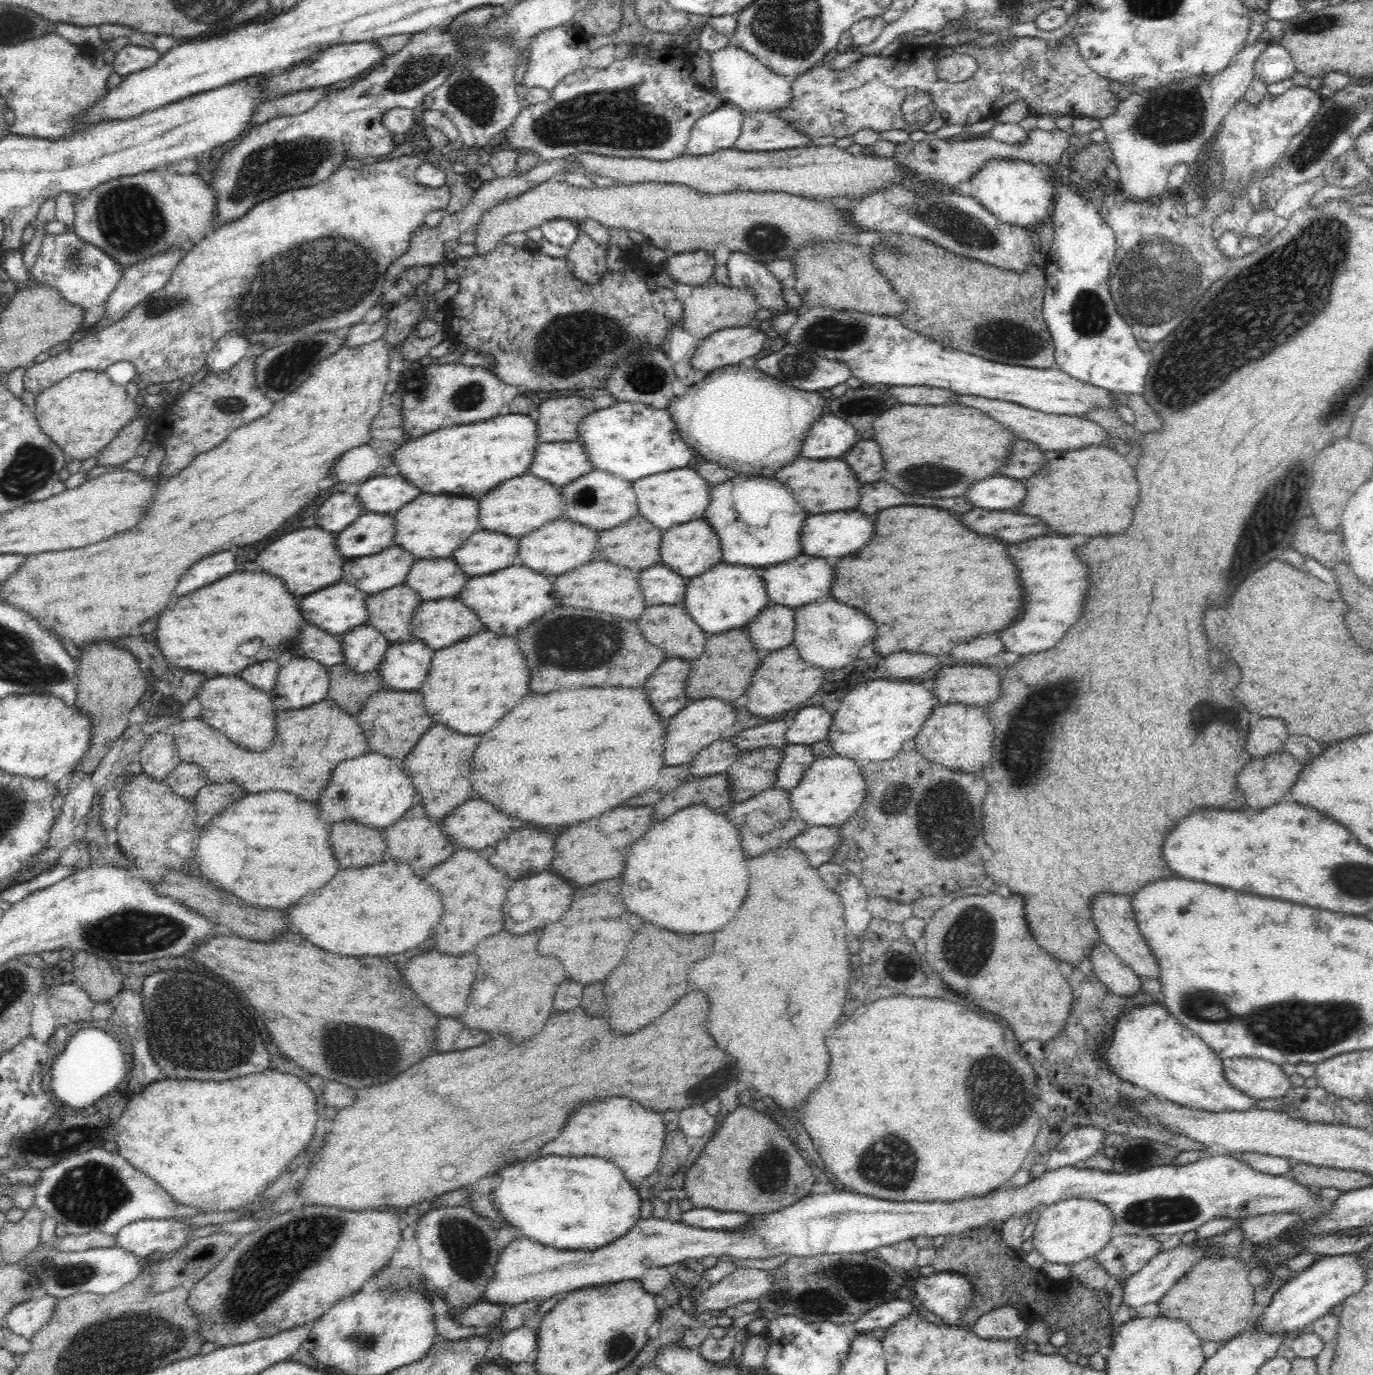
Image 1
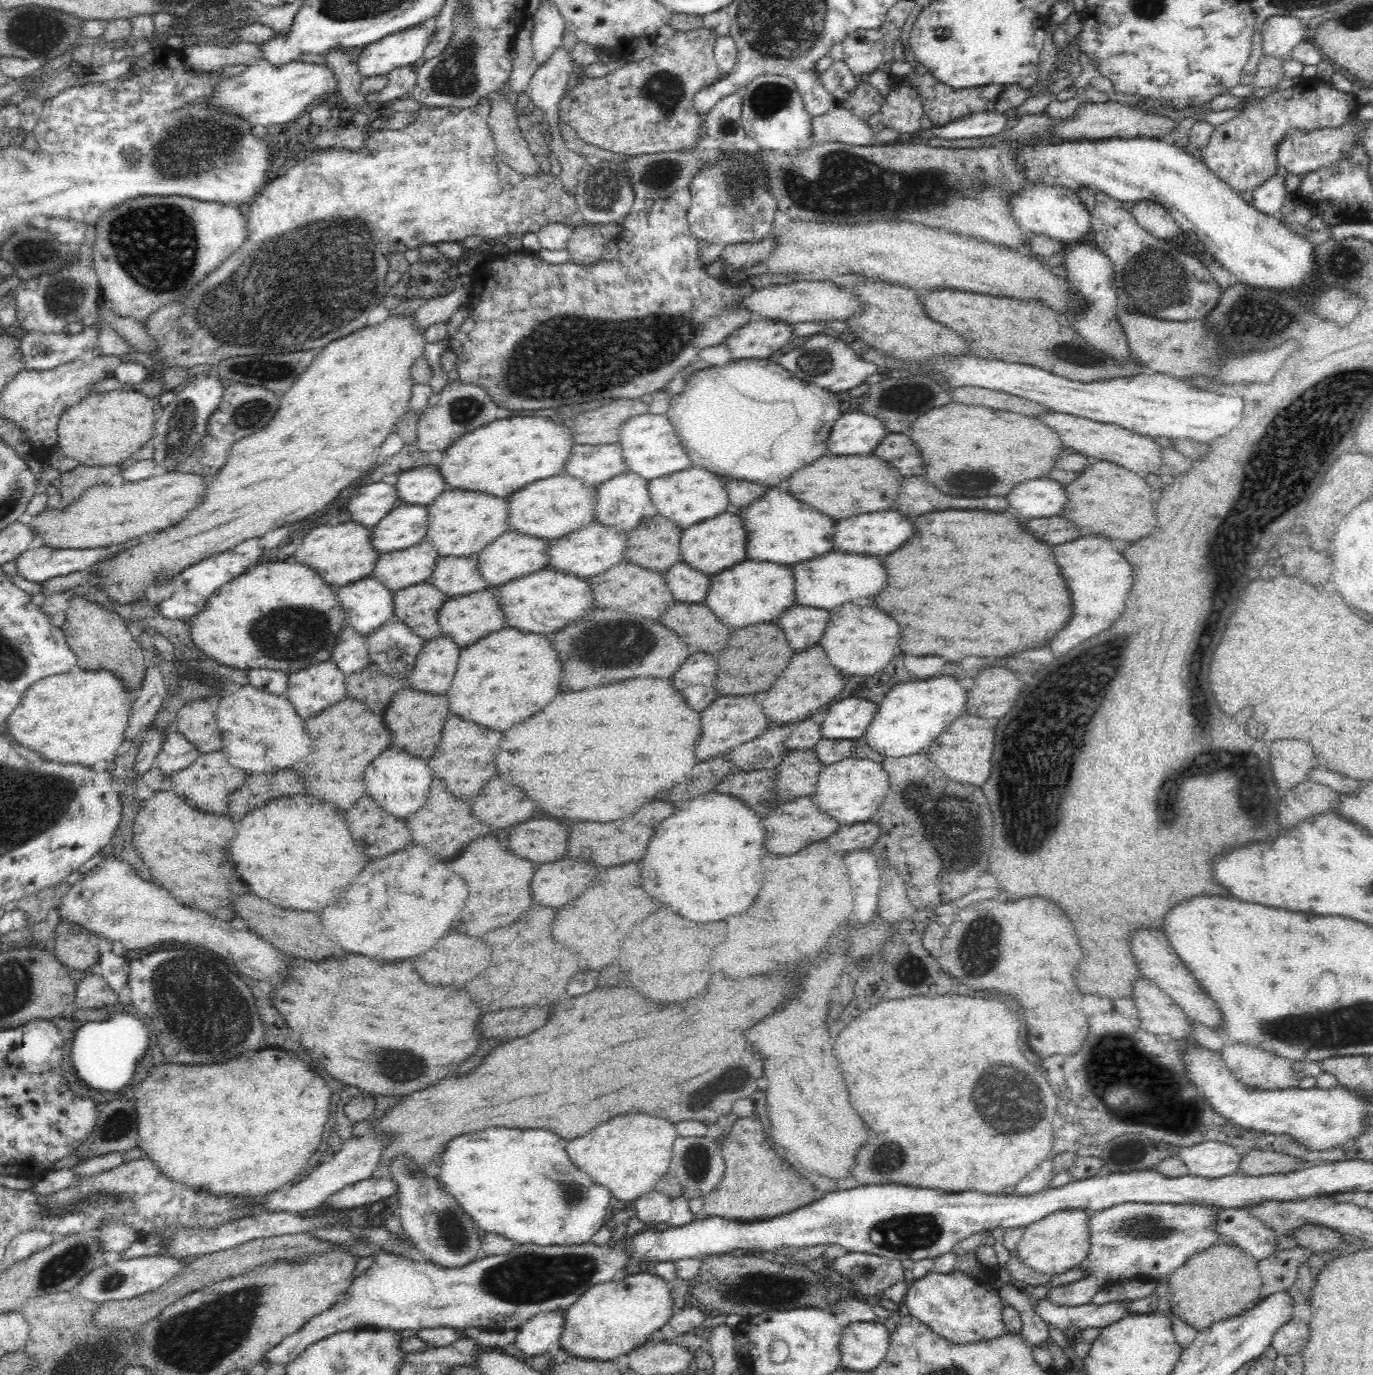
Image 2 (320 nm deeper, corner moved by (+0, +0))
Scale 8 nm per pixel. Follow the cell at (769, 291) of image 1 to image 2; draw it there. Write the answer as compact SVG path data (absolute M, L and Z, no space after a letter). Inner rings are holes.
M719 146L720 158L712 166L702 166L688 186L690 207L687 221L697 240L719 245L754 242L764 238L774 226L779 211L769 189L760 151L750 152L734 146Z

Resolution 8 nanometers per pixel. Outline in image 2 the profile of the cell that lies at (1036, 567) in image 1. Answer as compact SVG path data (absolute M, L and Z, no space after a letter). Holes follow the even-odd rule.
M1084 534L1084 538L1056 546L1054 556L1062 568L1062 574L1066 576L1066 582L1070 584L1074 616L1070 624L1050 642L1050 650L1056 656L1066 656L1074 646L1110 628L1120 618L1120 614L1124 612L1124 600L1132 590L1134 578L1128 560L1106 538Z

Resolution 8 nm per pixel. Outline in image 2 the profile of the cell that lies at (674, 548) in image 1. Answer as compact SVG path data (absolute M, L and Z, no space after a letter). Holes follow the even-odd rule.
M720 514L712 520L693 524L682 531L682 558L684 562L706 574L718 574L746 560L746 530L744 522L734 514Z

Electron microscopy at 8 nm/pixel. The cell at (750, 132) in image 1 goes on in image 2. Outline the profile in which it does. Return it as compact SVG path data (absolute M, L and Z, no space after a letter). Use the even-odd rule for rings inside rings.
M835 105L826 115L811 117L813 142L844 143L865 147L876 144L876 130L845 106Z

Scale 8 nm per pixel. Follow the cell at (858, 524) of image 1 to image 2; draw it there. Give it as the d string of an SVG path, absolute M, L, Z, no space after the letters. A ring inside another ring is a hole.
M874 512L864 516L854 516L848 520L840 520L834 532L834 550L858 554L892 554L902 546L906 540L914 536L912 522L900 512Z

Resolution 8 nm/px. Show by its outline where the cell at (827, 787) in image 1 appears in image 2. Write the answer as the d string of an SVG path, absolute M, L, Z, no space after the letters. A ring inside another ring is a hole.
M854 756L826 765L819 774L811 799L830 818L842 825L850 825L870 821L885 801L888 791L889 774L881 763Z

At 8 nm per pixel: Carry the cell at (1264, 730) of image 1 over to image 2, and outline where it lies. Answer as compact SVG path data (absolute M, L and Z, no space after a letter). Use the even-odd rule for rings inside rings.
M1286 739L1269 743L1271 769L1280 790L1289 791L1308 781L1312 769L1318 769L1313 748L1303 740Z

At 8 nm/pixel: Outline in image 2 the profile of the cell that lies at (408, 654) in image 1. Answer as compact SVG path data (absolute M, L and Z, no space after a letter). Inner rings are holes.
M450 637L429 640L418 653L408 681L414 690L444 694L456 674L458 646Z

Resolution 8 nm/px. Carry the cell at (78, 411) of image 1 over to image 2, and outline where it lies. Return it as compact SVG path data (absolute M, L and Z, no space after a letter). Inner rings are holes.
M128 389L115 390L109 393L88 395L78 406L66 410L58 424L58 444L64 456L78 460L80 464L90 467L123 466L132 462L133 454L150 444L154 436L155 420L158 408L154 401L146 398L140 391Z

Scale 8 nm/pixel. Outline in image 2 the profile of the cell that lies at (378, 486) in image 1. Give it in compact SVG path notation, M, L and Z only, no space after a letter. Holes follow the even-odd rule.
M431 464L402 473L395 485L403 504L429 505L449 488L440 468Z

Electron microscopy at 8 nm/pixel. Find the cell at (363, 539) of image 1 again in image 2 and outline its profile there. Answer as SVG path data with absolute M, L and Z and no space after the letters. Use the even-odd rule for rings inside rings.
M403 504L394 507L371 534L374 548L380 554L414 547L427 539L429 508L422 504Z

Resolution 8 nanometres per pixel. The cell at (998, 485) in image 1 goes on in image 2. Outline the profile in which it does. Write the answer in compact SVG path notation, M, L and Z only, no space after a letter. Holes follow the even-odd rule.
M1050 478L1034 479L1020 484L1008 494L1011 512L1018 512L1022 520L1058 516L1068 502L1064 488Z

